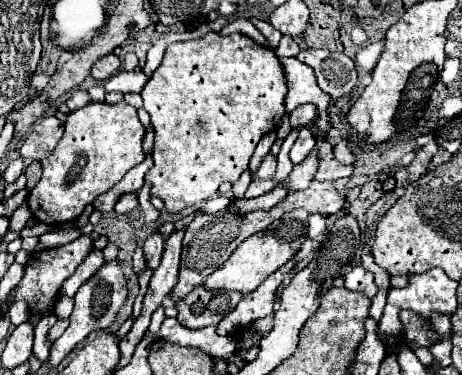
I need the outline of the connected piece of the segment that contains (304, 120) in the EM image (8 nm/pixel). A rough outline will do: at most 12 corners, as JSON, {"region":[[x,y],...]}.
{"region":[[311,103],[289,113],[291,127],[307,127],[317,107]]}

